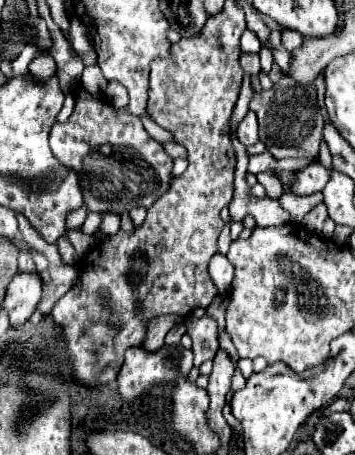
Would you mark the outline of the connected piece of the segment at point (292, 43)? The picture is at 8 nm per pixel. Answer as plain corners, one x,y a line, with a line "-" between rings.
281,29
281,43
283,43
285,49
295,51
301,45
301,41
303,41
303,35
301,33
297,33
293,29

